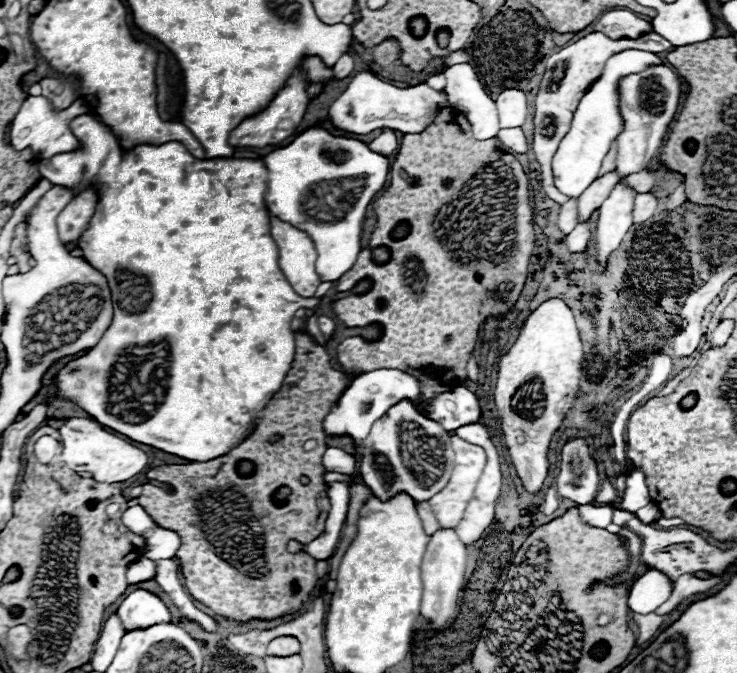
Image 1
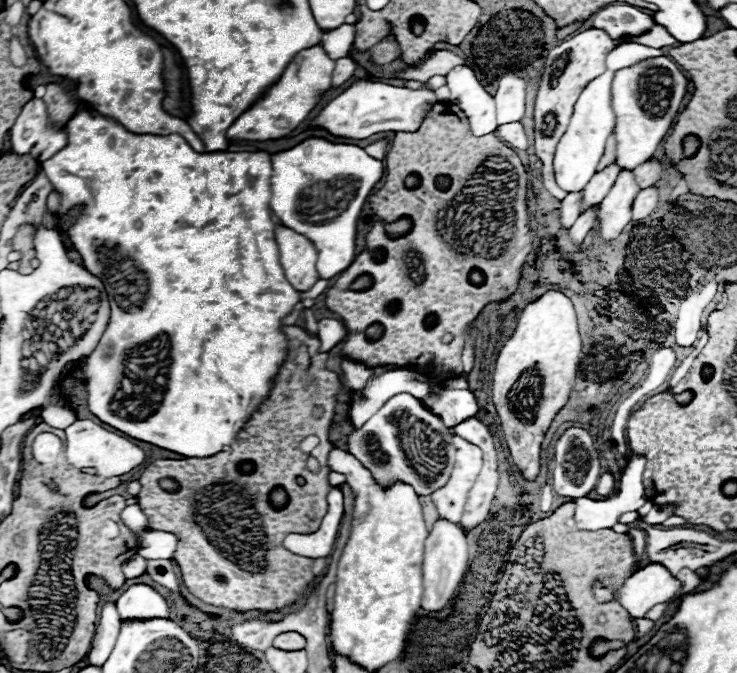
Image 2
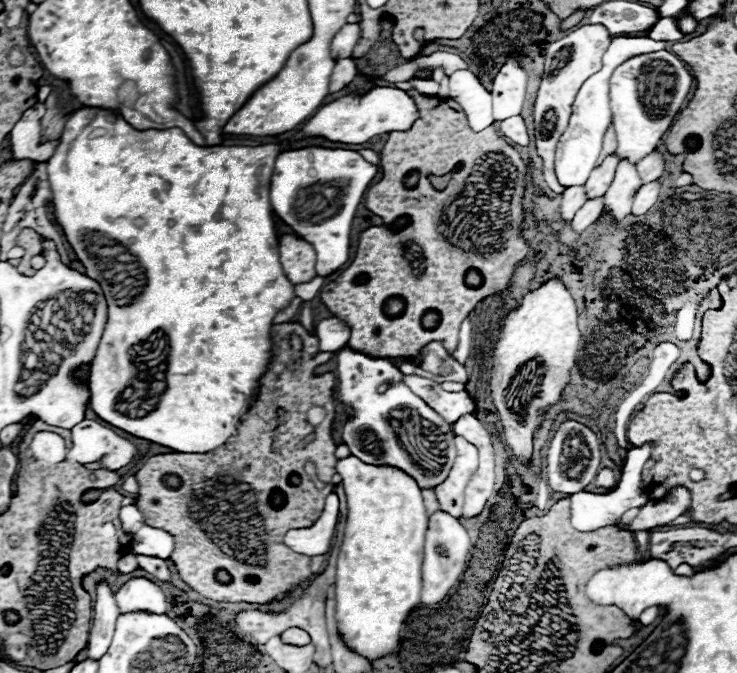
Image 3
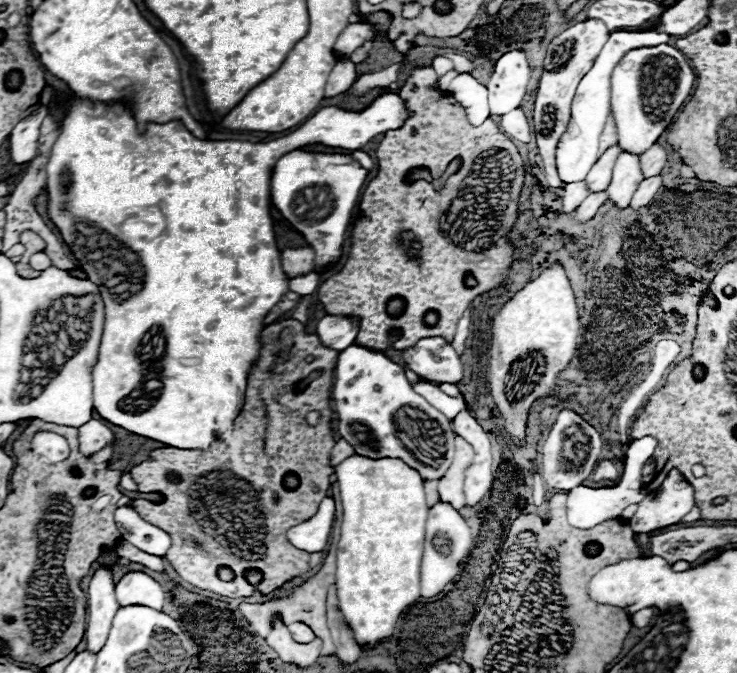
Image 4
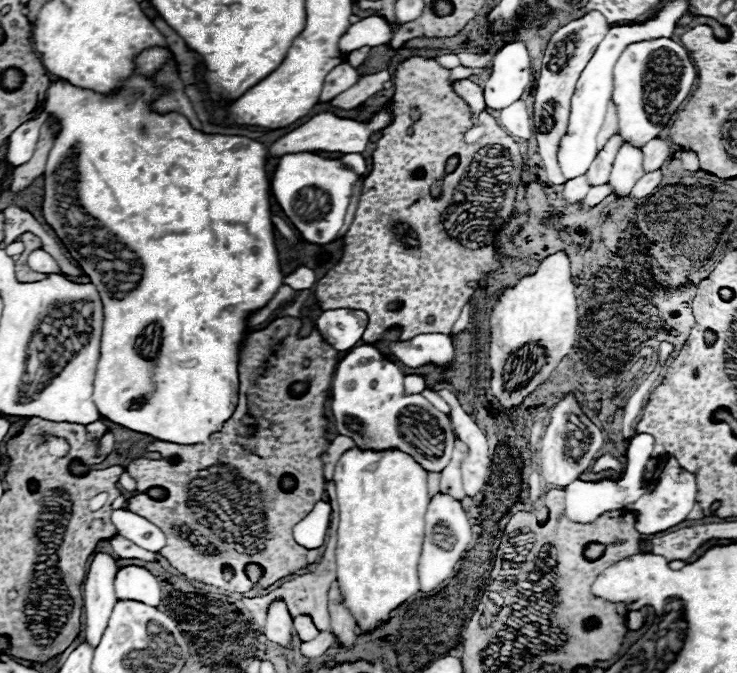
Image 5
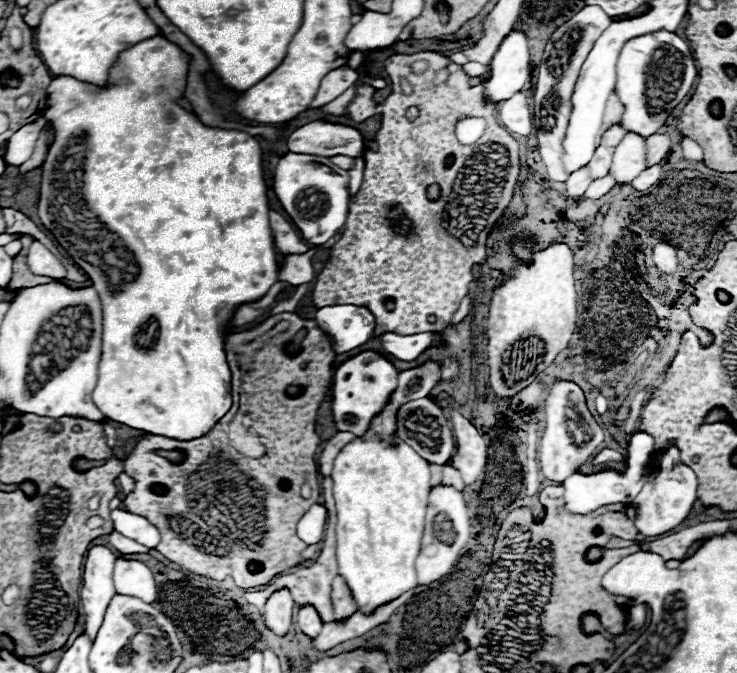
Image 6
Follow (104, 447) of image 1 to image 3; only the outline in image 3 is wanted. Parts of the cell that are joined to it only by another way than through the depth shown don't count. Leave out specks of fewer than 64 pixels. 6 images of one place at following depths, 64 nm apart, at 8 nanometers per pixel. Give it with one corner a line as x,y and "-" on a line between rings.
84,420
72,428
72,448
68,458
80,464
102,462
106,470
118,470
136,456
136,448
126,438
96,420

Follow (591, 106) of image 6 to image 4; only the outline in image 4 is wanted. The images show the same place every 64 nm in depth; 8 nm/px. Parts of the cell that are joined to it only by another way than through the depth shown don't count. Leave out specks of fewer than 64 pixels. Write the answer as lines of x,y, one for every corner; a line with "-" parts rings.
636,30
610,32
604,48
600,50
598,58
594,60
594,68
582,76
582,80
576,88
576,96
572,100
572,118
570,118
568,130
560,138
558,150
556,150
558,174
566,184
584,180
586,174
590,172
592,164
600,156
600,150
598,150
600,134
602,134
602,128
604,128
606,118
610,114
610,76
612,76
614,66
620,62
620,56
624,56
632,48
636,48

